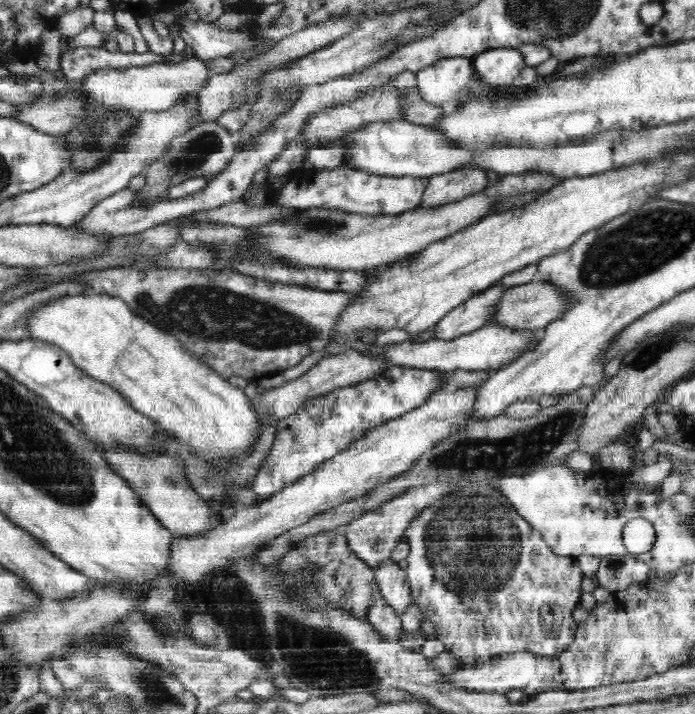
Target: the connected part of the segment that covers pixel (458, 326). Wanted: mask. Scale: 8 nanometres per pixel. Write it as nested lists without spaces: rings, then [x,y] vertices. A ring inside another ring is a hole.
[[[496,283],[448,311],[435,324],[434,339],[450,341],[488,326],[488,320],[491,320],[501,296],[508,288],[510,286]]]

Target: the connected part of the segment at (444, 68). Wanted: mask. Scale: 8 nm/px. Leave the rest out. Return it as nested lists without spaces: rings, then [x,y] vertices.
[[[468,57],[444,58],[417,73],[422,99],[434,106],[458,100],[461,88],[476,78],[472,58]]]

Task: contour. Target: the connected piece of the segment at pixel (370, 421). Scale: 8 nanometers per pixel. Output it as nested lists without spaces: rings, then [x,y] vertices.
[[[390,365],[382,375],[373,379],[309,397],[294,414],[277,422],[272,448],[258,467],[256,476],[251,480],[251,491],[256,496],[267,498],[291,482],[315,471],[322,462],[348,448],[348,445],[355,440],[360,440],[360,437],[371,428],[418,408],[436,392],[436,388],[440,388],[439,376],[440,373],[428,369]]]

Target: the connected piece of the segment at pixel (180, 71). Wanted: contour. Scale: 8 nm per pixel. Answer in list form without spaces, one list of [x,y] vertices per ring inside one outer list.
[[[190,57],[178,64],[146,64],[131,68],[102,68],[88,74],[81,83],[84,92],[98,105],[106,108],[122,108],[134,112],[164,111],[178,107],[199,93],[208,84],[211,73],[200,57]]]

